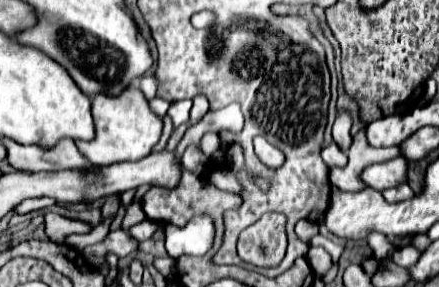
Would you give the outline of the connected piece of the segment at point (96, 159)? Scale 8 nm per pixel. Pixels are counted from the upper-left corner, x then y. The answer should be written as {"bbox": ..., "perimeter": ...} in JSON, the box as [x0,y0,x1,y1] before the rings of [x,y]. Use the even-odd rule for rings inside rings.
{"bbox":[77,88,163,166],"perimeter":[[[127,88],[121,96],[109,98],[105,94],[97,94],[93,100],[93,120],[97,136],[91,142],[77,142],[79,152],[89,158],[89,162],[97,166],[107,166],[119,162],[123,158],[145,158],[151,154],[153,146],[161,138],[163,120],[149,108],[147,98],[139,88]]]}

